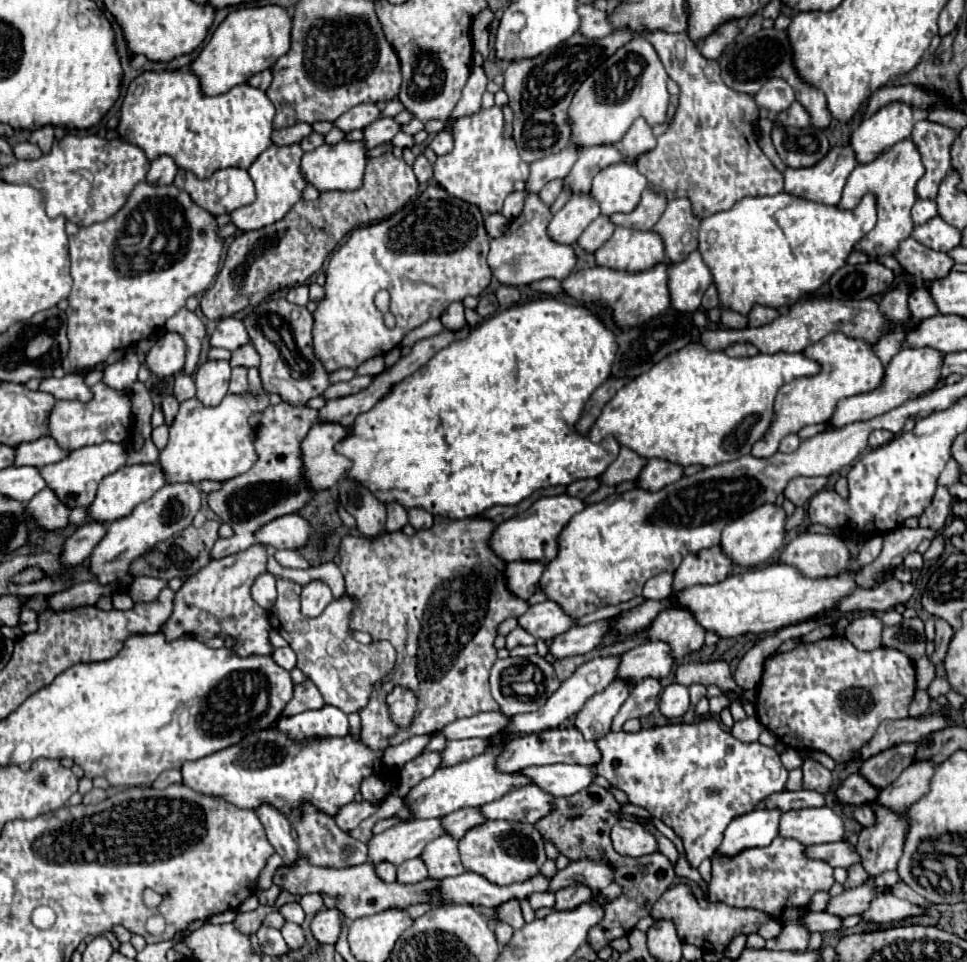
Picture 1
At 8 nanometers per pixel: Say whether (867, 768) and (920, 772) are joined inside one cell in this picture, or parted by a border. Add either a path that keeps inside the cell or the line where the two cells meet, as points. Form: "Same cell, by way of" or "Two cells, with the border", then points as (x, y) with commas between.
Two cells, with the border (880, 792), (885, 787), (891, 785), (893, 781), (896, 781), (899, 775), (914, 762)

